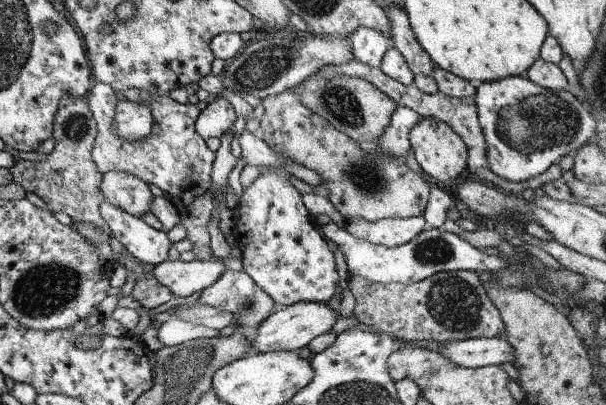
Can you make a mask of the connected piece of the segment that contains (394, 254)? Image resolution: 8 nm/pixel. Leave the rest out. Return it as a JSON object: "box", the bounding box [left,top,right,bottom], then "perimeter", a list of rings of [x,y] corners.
{"box":[322,223,511,285],"perimeter":[[[334,223],[323,226],[322,230],[343,254],[349,276],[359,276],[359,278],[365,278],[375,284],[411,285],[441,272],[459,270],[471,270],[477,273],[480,270],[499,272],[499,270],[505,270],[511,266],[507,256],[501,254],[487,256],[485,252],[471,246],[465,238],[459,238],[456,234],[445,232],[444,229],[423,230],[423,233],[413,238],[411,242],[397,247],[377,246],[368,241],[359,240]]]}

